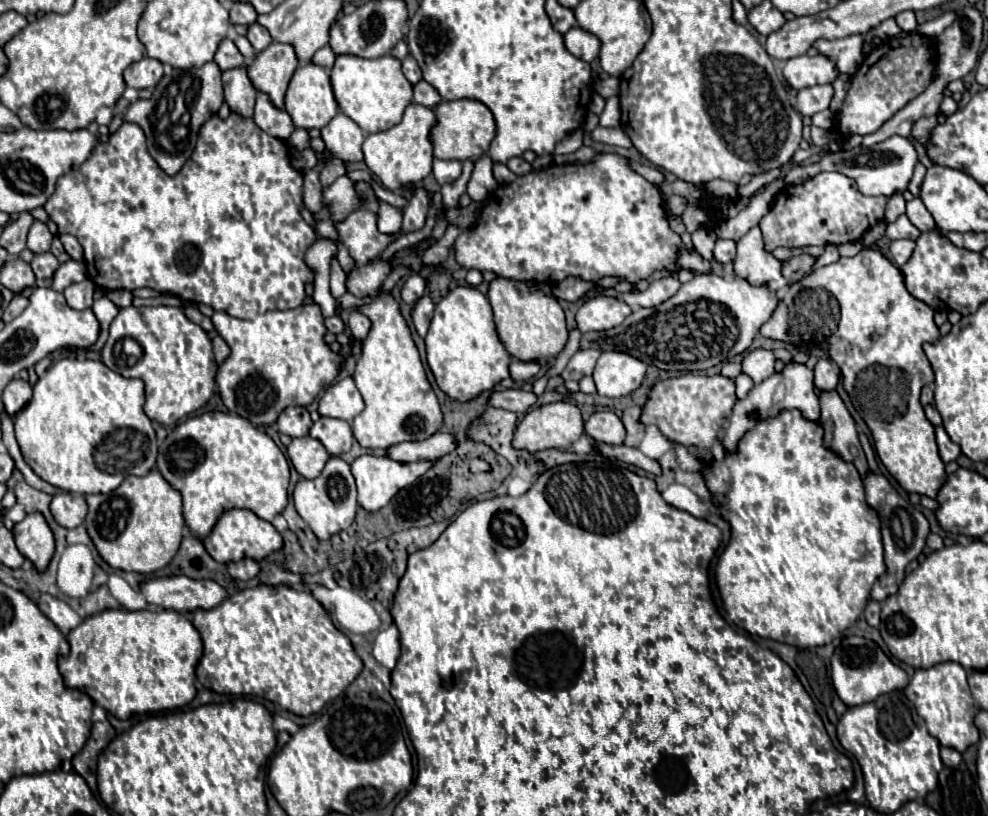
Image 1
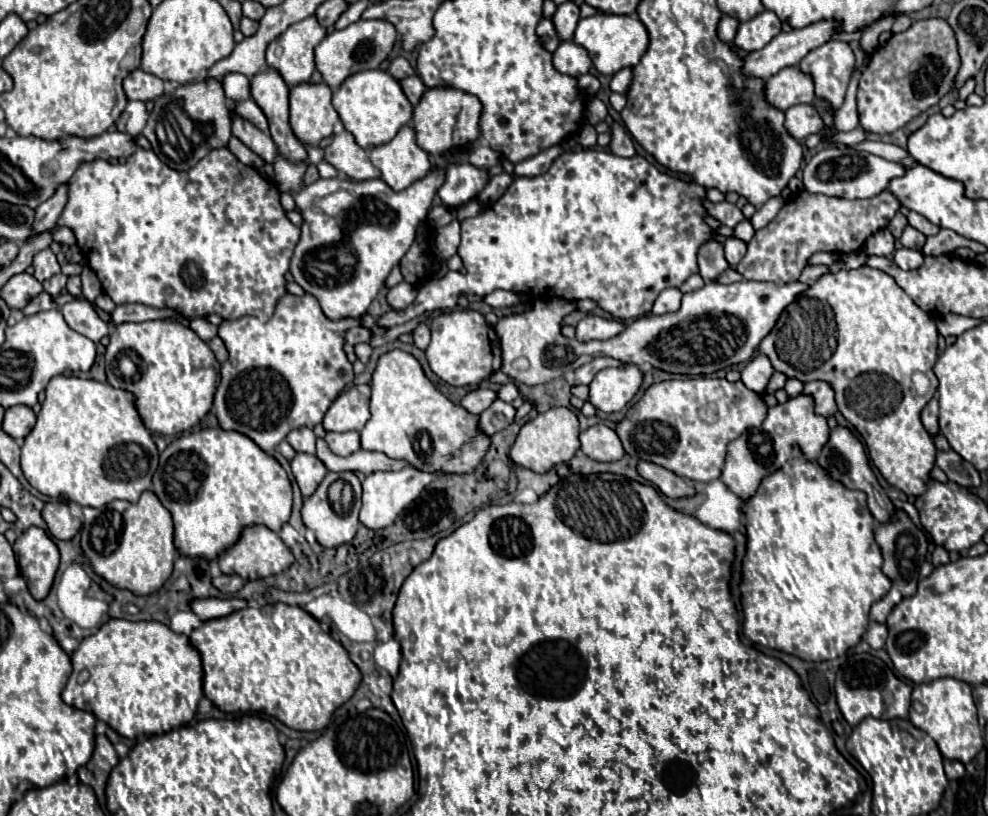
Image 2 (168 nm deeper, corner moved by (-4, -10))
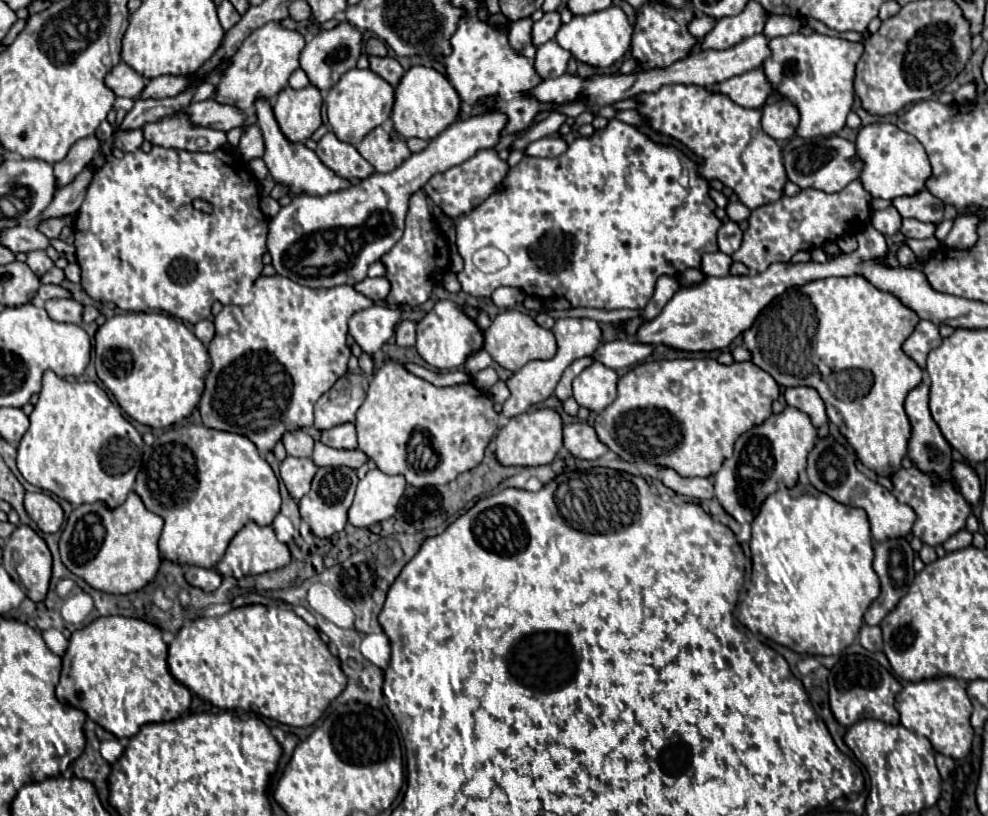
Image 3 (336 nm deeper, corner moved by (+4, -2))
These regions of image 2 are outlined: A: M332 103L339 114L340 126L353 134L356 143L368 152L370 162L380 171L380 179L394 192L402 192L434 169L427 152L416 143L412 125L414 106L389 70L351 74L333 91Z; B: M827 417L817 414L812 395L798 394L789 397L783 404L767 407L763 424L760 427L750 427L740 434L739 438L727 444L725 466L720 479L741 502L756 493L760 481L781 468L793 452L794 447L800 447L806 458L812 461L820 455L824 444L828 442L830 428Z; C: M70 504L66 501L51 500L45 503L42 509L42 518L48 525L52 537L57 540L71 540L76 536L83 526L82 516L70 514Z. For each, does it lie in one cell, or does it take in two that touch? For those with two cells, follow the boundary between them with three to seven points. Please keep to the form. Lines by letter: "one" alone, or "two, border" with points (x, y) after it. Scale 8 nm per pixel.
A: two, border (411, 124), (405, 124), (389, 141), (372, 146), (367, 151)
B: one
C: one

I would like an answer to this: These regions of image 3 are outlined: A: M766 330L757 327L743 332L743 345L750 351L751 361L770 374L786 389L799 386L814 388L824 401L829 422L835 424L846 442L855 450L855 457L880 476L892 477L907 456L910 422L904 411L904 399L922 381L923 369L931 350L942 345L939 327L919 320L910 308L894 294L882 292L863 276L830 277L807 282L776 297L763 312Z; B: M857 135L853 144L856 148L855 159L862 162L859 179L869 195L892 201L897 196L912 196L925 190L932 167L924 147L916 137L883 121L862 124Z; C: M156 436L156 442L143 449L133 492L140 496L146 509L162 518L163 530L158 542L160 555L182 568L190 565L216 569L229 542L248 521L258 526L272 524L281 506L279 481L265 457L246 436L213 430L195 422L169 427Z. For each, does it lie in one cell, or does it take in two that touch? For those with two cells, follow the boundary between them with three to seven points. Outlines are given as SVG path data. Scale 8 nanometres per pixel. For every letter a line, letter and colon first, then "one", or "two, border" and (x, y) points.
A: two, border (919, 320), (901, 343), (901, 349), (922, 369)
B: one
C: one

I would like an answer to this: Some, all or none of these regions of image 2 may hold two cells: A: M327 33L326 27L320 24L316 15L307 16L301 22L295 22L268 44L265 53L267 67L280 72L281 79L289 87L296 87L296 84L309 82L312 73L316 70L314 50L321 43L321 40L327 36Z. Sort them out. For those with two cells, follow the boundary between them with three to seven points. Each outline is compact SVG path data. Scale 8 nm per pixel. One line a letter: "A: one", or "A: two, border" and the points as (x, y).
A: one

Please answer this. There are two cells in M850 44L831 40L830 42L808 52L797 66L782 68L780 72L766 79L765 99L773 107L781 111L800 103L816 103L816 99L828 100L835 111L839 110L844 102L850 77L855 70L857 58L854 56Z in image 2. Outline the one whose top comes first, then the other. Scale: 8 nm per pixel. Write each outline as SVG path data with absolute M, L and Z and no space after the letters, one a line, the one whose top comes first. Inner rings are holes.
M831 40L808 52L797 68L808 72L814 79L816 99L828 100L835 111L844 102L850 77L855 70L857 58L850 44Z
M797 66L782 68L766 79L765 99L781 111L800 103L816 103L814 79Z

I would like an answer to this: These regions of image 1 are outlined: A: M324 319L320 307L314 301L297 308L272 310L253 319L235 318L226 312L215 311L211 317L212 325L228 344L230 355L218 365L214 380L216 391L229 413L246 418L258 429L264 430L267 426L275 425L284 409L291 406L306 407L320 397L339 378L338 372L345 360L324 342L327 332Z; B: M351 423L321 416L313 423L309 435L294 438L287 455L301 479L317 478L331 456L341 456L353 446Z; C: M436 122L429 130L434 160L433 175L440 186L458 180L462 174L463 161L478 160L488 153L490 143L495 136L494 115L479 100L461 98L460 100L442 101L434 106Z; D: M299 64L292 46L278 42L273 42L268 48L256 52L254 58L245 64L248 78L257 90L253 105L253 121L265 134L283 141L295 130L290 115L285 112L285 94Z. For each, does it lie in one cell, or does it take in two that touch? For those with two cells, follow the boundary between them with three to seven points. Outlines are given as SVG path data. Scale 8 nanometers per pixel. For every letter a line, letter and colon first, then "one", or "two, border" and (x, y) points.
A: one
B: two, border (309, 435), (323, 446), (330, 457)
C: two, border (435, 157), (459, 159), (462, 161)
D: two, border (257, 91), (263, 92), (274, 105), (284, 111)

